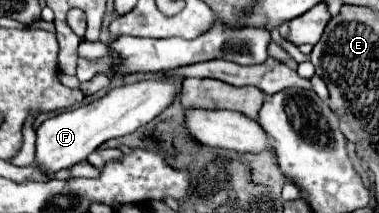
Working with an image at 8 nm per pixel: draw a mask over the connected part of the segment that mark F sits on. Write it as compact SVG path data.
M168 76L162 80L142 80L136 84L120 86L86 106L78 106L76 110L62 112L54 118L44 120L36 130L34 166L42 174L54 174L62 168L72 168L74 164L84 162L88 154L92 154L102 142L136 132L140 126L148 124L172 104L178 82L182 82L182 78Z

